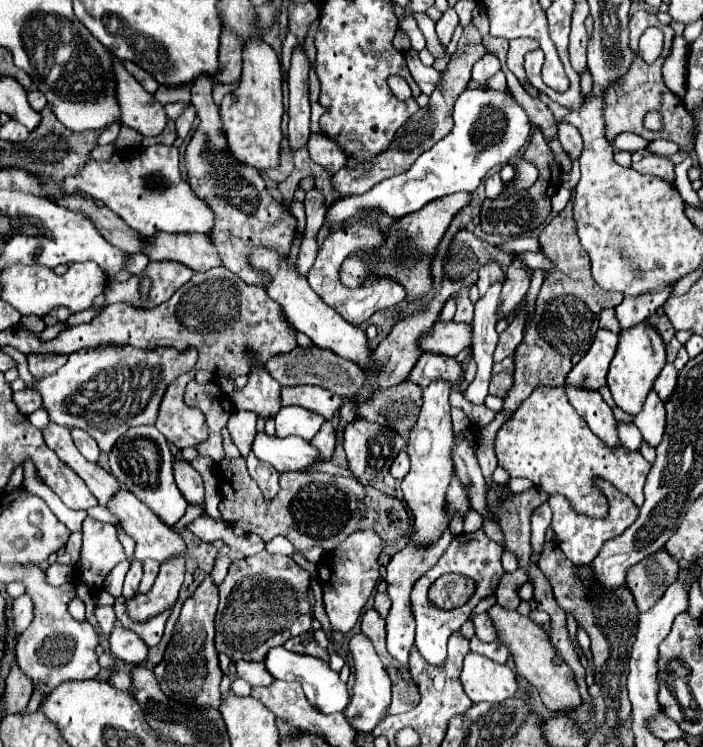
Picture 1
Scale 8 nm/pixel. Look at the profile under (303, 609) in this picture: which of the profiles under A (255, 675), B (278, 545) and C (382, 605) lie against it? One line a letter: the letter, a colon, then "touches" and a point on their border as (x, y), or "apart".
A: touches (249, 660)
B: touches (279, 553)
C: apart

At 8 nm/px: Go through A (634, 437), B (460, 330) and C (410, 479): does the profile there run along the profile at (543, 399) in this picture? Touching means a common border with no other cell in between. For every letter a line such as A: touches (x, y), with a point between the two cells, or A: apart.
A: touches (630, 449)
B: apart
C: apart

